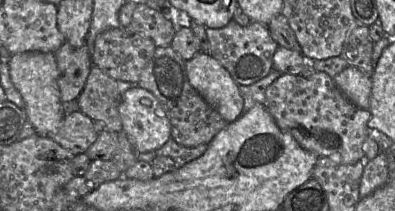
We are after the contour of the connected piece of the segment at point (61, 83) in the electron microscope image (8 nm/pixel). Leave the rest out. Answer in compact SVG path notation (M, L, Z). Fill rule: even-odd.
M65 42L55 53L58 67L58 88L63 103L76 100L81 94L90 70L92 61L87 43L75 48Z

